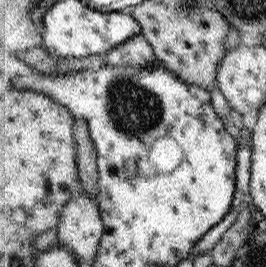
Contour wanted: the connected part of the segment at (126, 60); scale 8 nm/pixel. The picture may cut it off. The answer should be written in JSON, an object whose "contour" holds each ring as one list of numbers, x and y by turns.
{"contour":[[142,34,109,52,106,63,116,67,138,67,156,63,158,59,156,47]]}

